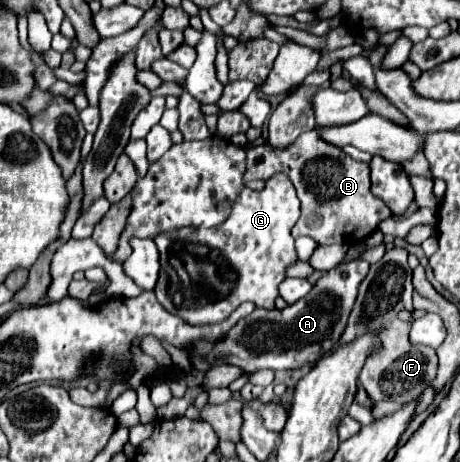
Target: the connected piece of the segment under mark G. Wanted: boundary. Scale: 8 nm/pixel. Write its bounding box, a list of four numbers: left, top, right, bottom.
[155,175,299,325]

